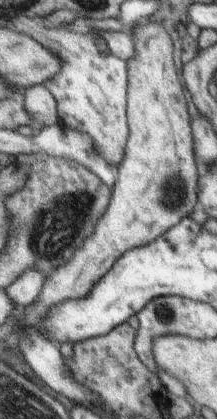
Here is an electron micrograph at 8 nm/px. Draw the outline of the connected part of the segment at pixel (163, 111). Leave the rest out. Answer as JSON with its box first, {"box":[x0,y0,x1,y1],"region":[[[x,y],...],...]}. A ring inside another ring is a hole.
{"box":[16,18,197,334],"region":[[[154,18],[139,25],[135,25],[132,32],[132,41],[134,42],[134,53],[129,60],[129,127],[130,136],[127,144],[127,154],[122,162],[117,166],[118,177],[114,186],[111,204],[100,222],[96,225],[94,233],[84,240],[84,246],[80,247],[77,252],[63,266],[52,273],[42,286],[42,291],[38,300],[24,309],[25,316],[20,323],[20,329],[17,328],[16,334],[35,327],[42,333],[42,320],[46,312],[53,306],[62,303],[67,299],[80,299],[85,295],[88,296],[90,288],[109,272],[110,268],[133,247],[142,247],[153,243],[159,239],[171,227],[181,223],[183,216],[187,216],[195,202],[197,202],[197,166],[195,166],[195,155],[193,154],[193,137],[191,136],[191,116],[187,112],[187,100],[183,94],[181,80],[177,76],[177,68],[173,62],[173,40],[169,32],[154,22]],[[171,178],[181,178],[183,184],[189,186],[189,208],[187,202],[183,208],[175,208],[171,204],[165,206],[165,186],[171,182]]]}

